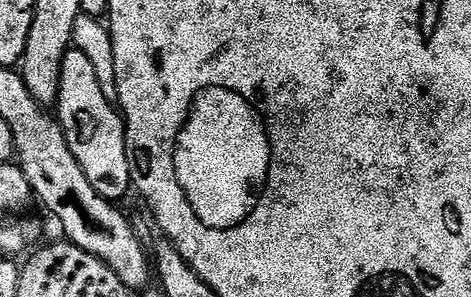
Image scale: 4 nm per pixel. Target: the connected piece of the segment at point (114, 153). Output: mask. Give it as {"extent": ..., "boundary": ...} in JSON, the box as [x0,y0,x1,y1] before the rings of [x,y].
{"extent":[54,49,132,201],"boundary":[[[75,49],[66,53],[62,61],[60,95],[55,101],[54,111],[70,145],[70,153],[74,153],[74,161],[82,165],[82,173],[86,173],[90,185],[98,189],[100,196],[120,201],[127,191],[131,192],[132,174],[126,157],[124,116],[116,103],[106,101],[106,93],[102,93],[102,84],[98,82],[94,65],[86,58],[86,53]]]}

